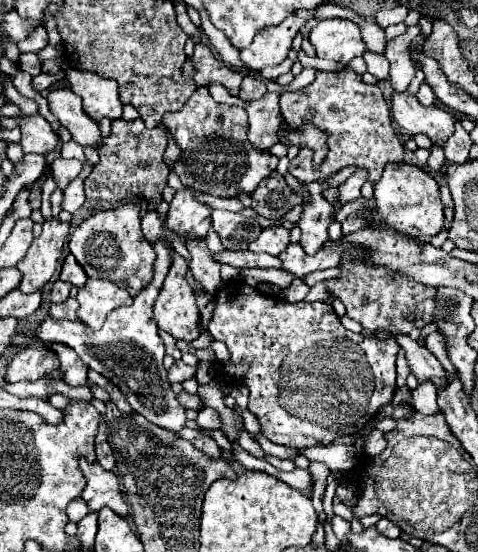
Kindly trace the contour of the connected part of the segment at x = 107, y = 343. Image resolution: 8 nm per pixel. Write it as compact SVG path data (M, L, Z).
M159 239L153 243L157 261L155 261L155 277L153 281L141 291L129 307L119 307L113 313L107 315L105 325L99 331L93 331L85 327L83 323L73 323L73 321L55 321L47 317L41 327L37 329L37 337L45 341L55 341L71 347L87 367L93 371L101 373L107 377L119 391L127 397L129 405L145 415L151 423L169 429L173 433L179 433L181 429L187 427L187 409L179 403L177 395L171 389L171 383L167 379L167 371L163 367L163 355L165 355L165 345L161 337L157 335L157 323L153 319L153 303L159 295L161 283L165 279L165 273L171 265L171 245L165 239Z

